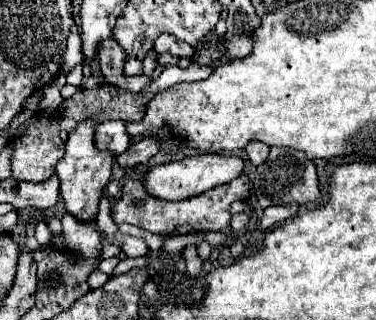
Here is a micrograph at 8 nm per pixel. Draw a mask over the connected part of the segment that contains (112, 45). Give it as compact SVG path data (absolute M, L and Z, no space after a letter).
M113 37L103 39L103 43L99 45L99 67L101 67L103 77L119 89L143 91L143 87L147 87L147 83L151 83L151 77L145 77L145 75L127 77L123 73L123 63L125 63L126 57L125 49L121 49Z

